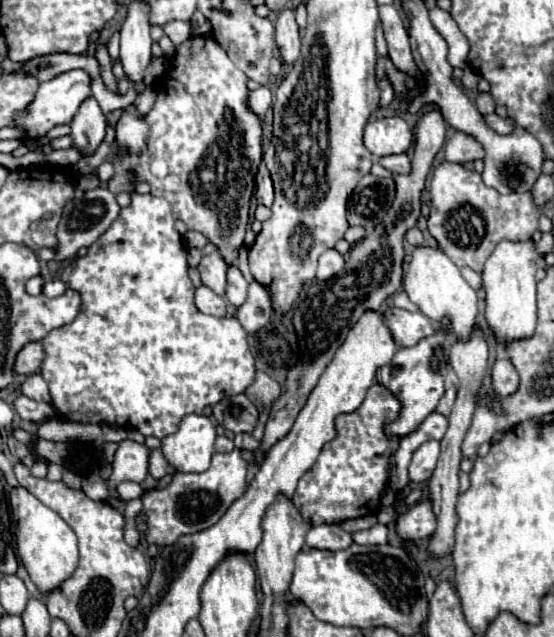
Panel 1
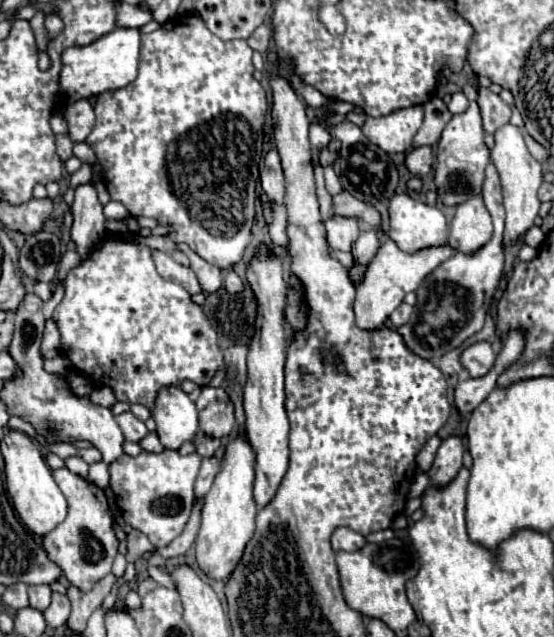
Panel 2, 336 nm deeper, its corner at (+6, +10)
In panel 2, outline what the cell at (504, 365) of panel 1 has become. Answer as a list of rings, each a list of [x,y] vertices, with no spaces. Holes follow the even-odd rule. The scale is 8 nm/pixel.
[[[480,341],[462,351],[460,363],[466,367],[470,377],[482,377],[492,369],[494,357],[496,357],[496,353],[494,353],[492,345],[488,341]]]

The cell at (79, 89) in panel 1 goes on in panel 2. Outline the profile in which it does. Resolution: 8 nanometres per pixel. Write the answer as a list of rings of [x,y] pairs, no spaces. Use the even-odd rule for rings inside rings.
[[[118,27],[114,33],[100,37],[94,45],[86,45],[86,49],[68,49],[62,55],[62,91],[68,103],[78,101],[78,97],[92,97],[110,89],[126,87],[136,79],[140,67],[140,29],[134,27]]]

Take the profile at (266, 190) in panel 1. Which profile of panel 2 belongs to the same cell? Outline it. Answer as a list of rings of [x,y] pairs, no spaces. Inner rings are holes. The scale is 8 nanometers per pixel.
[[[276,149],[268,151],[268,155],[266,155],[266,159],[264,159],[264,169],[260,171],[260,183],[262,183],[264,193],[266,193],[274,203],[282,203],[286,181],[284,181],[284,173],[282,173],[280,157],[278,157],[278,151],[276,151]]]

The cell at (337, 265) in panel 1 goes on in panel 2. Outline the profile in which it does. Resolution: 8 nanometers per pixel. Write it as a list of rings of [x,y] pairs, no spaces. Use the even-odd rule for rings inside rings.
[[[332,215],[326,219],[326,233],[328,233],[328,245],[338,251],[350,251],[352,243],[358,239],[358,221],[354,217],[342,217]]]

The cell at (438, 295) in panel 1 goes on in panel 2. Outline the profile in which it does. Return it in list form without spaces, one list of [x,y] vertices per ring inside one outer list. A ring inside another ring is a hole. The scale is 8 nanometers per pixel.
[[[406,193],[390,199],[388,215],[388,235],[402,251],[412,253],[414,249],[442,245],[442,241],[448,241],[448,223],[440,209],[416,201]]]

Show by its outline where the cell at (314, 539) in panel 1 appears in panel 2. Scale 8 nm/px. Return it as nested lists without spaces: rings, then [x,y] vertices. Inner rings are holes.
[[[338,527],[332,533],[332,549],[334,551],[358,551],[366,545],[366,537],[350,527]]]

